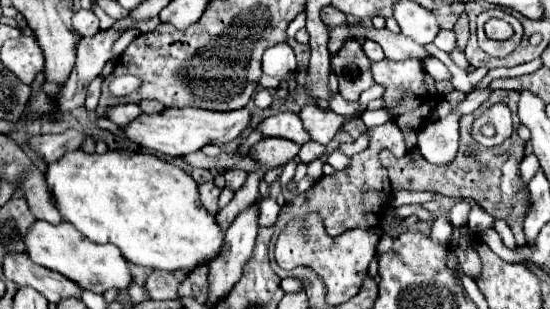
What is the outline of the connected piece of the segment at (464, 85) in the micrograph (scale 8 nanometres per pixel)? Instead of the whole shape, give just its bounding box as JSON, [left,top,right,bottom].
[425,43,487,92]

